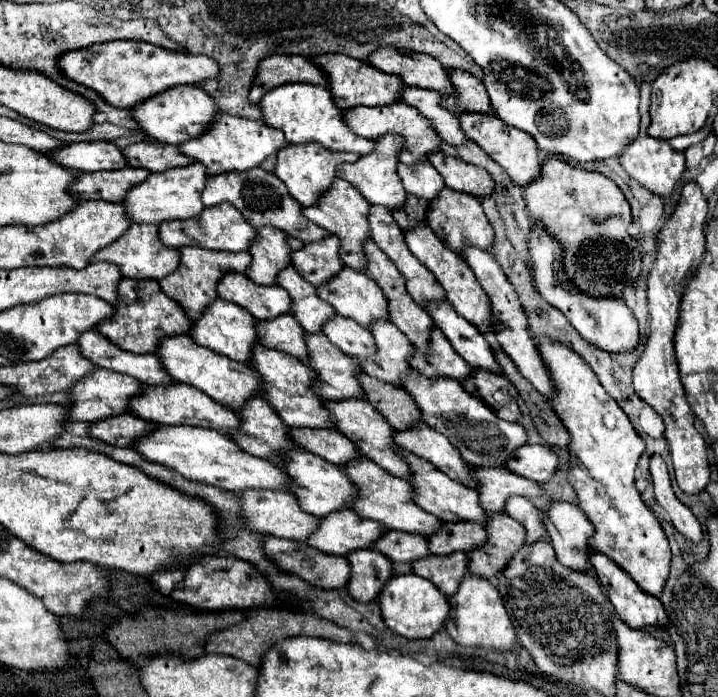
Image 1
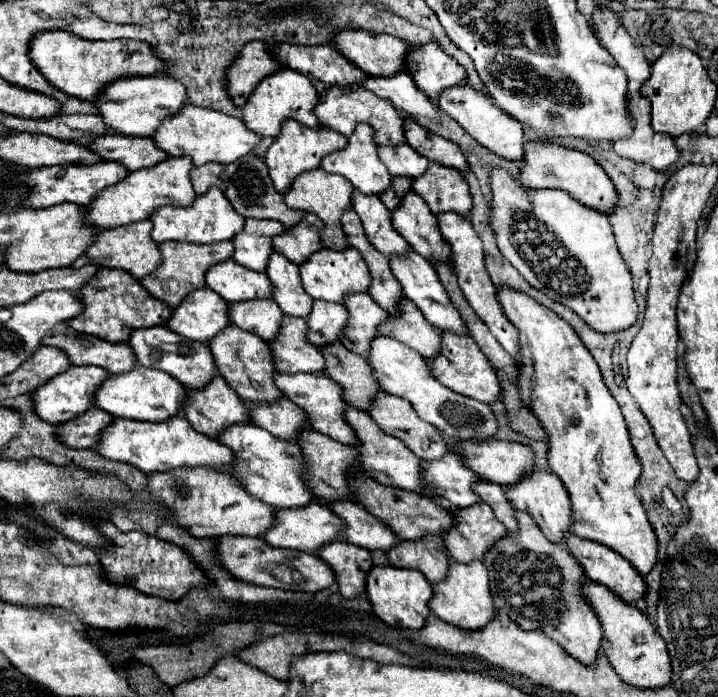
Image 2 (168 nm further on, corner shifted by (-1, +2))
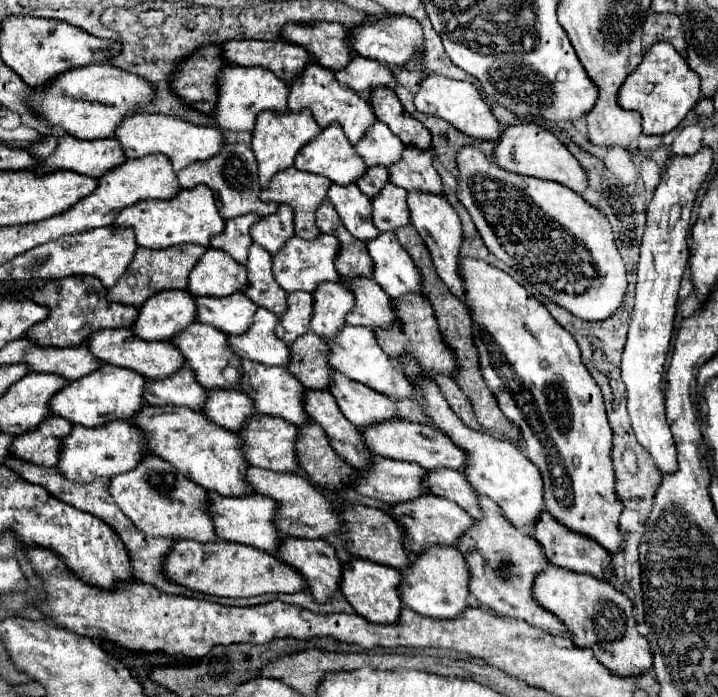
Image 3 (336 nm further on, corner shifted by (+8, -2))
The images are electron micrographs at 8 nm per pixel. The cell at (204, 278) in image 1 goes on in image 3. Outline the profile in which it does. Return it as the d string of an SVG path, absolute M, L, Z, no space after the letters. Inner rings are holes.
M174 245L168 249L160 249L160 251L152 251L152 249L136 249L134 259L130 261L126 273L118 279L118 283L108 289L106 299L116 301L116 303L124 303L124 305L134 305L140 307L150 295L162 291L162 289L184 289L188 285L188 275L196 263L196 259L206 251L206 247L200 245Z

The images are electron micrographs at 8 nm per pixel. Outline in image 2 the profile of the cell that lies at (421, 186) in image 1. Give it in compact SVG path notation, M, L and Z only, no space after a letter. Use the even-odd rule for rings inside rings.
M407 143L403 147L379 147L379 159L387 165L393 177L417 179L429 169L429 159L419 155Z

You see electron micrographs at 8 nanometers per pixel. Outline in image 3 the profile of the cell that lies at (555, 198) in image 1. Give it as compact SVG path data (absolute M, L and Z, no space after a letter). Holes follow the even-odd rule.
M534 123L506 127L494 145L494 159L506 171L514 171L514 173L530 175L530 177L538 177L538 179L558 181L558 183L574 189L580 195L588 187L588 177L586 177L584 169L580 167L580 163L576 161L576 157L560 143L560 139L554 133L550 133L548 129L542 129Z

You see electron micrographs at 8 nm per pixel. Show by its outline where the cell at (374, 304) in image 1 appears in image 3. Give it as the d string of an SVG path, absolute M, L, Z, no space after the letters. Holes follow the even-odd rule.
M320 233L316 239L306 241L296 235L290 237L284 247L272 255L272 275L284 291L314 291L324 281L340 281L334 267L334 255L338 253L338 239L334 235Z

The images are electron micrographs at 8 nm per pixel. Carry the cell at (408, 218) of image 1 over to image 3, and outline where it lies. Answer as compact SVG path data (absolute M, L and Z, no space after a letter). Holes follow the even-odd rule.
M368 167L364 171L362 177L356 179L356 185L360 187L360 191L364 191L364 195L368 195L370 199L374 195L378 195L378 191L382 191L382 187L388 183L388 169L386 167Z

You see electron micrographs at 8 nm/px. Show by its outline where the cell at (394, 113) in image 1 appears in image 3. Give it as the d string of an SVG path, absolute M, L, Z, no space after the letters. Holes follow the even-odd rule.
M308 63L306 69L302 71L302 75L298 75L294 79L294 83L290 83L288 109L294 113L302 111L302 109L310 109L320 127L338 123L352 145L358 143L358 139L366 133L366 129L370 129L370 123L374 123L374 119L376 119L374 111L366 99L358 97L348 87L340 87L340 83L336 83L336 79L334 79L334 71L320 67L318 63Z

